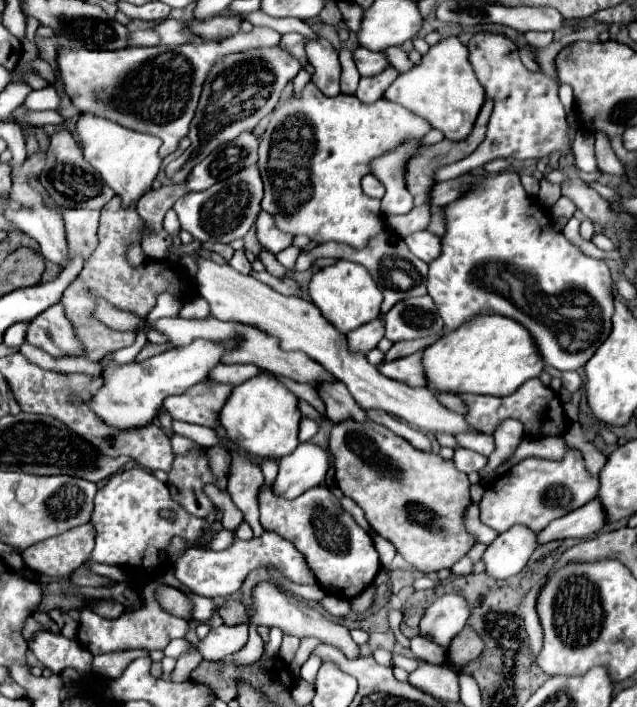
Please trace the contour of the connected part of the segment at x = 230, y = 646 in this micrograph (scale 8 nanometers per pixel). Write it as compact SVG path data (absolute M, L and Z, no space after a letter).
M234 624L234 626L218 626L212 628L210 634L198 642L198 648L204 660L220 660L232 652L238 652L248 640L248 624Z

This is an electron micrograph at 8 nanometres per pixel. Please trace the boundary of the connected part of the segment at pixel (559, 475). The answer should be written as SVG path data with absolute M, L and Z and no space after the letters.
M570 450L562 460L556 462L532 456L524 458L512 470L496 476L490 484L486 484L486 492L480 500L480 520L498 534L506 532L516 524L522 524L538 534L552 520L568 514L568 502L570 510L576 510L586 502L594 500L596 492L598 478L586 472L582 454L578 450Z

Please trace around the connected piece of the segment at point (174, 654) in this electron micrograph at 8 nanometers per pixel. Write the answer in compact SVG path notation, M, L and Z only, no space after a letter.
M172 640L166 648L164 648L164 654L170 656L170 658L178 658L182 652L186 652L188 648L188 642L186 640Z

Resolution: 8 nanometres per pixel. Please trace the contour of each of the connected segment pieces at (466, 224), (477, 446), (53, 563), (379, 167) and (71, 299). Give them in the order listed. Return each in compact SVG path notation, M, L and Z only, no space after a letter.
M500 172L496 176L478 176L480 178L480 186L470 192L470 194L464 194L462 198L458 198L456 202L448 204L444 208L444 214L446 214L446 234L442 236L442 254L430 262L430 272L428 272L428 294L432 296L442 320L444 320L444 326L448 330L456 330L462 322L466 320L472 320L476 316L486 316L486 314L500 314L500 316L506 316L506 318L512 318L516 322L520 322L532 336L542 360L548 364L548 366L554 366L556 370L580 370L590 358L592 354L598 350L598 346L608 338L610 330L612 330L612 312L614 312L614 298L612 298L612 278L610 278L610 270L608 266L604 264L604 260L596 260L596 258L588 258L584 256L576 246L572 246L564 236L562 232L554 232L552 230L552 216L548 212L546 206L542 206L536 198L528 196L524 192L524 188L520 186L520 178L516 172Z
M464 432L464 434L458 434L456 440L458 440L458 446L480 452L482 456L490 456L494 452L494 438L490 434L486 436L480 432Z
M82 524L60 536L30 546L24 552L24 566L40 576L64 578L78 570L94 550L94 526Z
M410 138L410 142L402 142L402 146L396 146L390 154L382 154L382 158L370 162L370 172L386 186L386 194L380 202L382 214L406 214L412 210L412 198L406 190L406 162L414 158L422 146L420 140Z
M114 196L100 214L100 228L98 228L98 246L94 254L84 262L84 270L78 274L78 278L64 290L62 304L66 314L70 314L70 322L76 328L76 334L80 342L84 344L88 358L98 362L104 354L116 352L120 348L132 346L134 344L134 332L114 332L108 330L104 324L96 322L92 318L94 310L94 296L100 294L102 298L110 300L116 308L134 312L138 316L148 316L148 312L156 304L156 296L164 290L176 294L176 296L188 296L188 276L180 264L174 264L170 260L150 260L138 268L130 266L126 262L126 250L132 242L140 242L140 228L142 228L142 218L134 208L122 208L120 198Z

